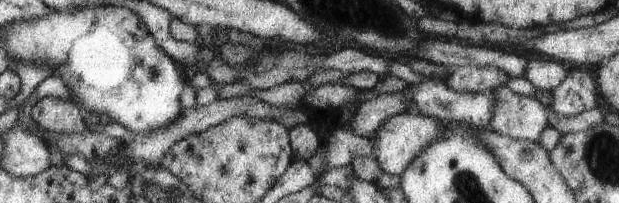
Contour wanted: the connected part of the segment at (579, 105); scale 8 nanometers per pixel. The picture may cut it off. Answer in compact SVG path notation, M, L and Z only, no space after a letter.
M573 69L552 91L550 110L561 116L575 116L597 104L597 85L585 69Z

